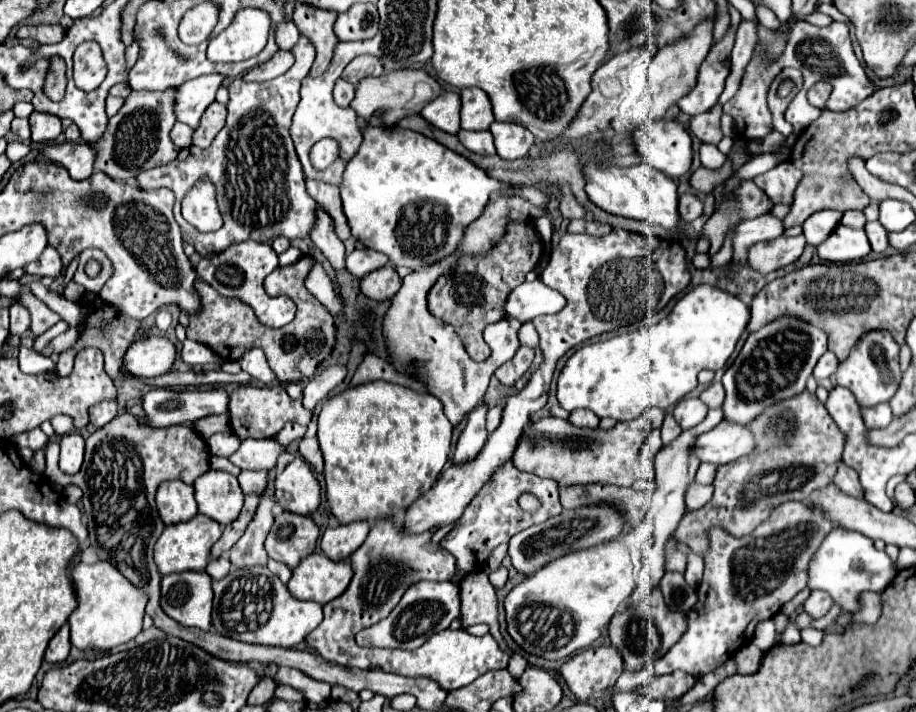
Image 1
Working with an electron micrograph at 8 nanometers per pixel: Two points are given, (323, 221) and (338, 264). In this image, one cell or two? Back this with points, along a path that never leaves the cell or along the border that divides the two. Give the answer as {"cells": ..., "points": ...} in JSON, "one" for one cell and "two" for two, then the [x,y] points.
{"cells":"one","points":[[324,243]]}

